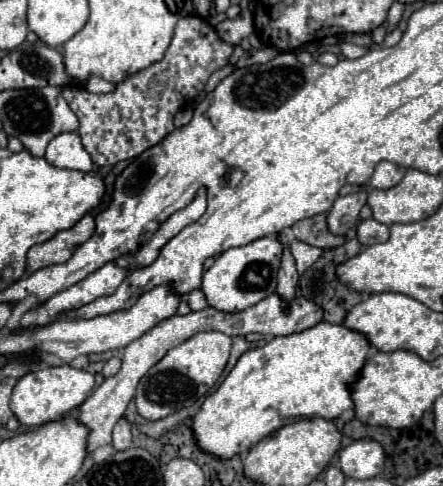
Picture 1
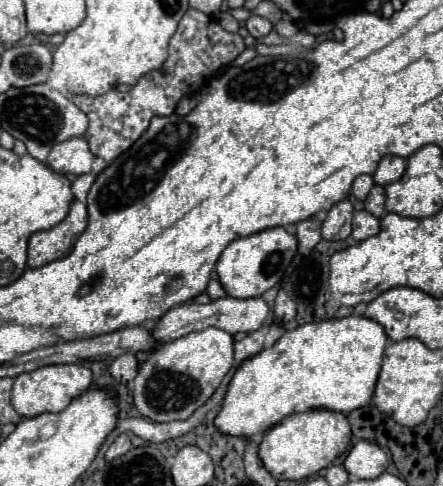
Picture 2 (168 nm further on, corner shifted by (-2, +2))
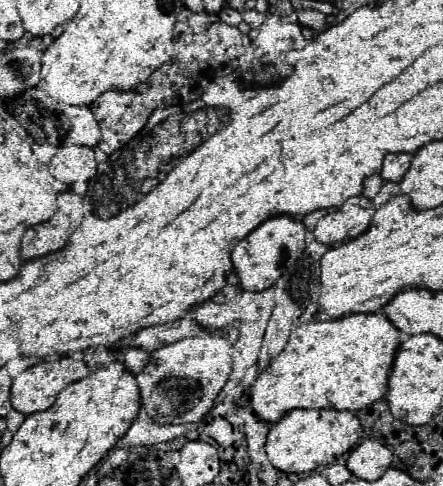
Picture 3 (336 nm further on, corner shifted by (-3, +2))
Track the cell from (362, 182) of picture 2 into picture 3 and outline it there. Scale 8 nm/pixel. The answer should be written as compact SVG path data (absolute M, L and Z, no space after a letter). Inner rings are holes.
M368 176L366 180L364 180L364 188L362 188L362 196L366 198L366 200L372 200L378 192L380 192L380 184L382 184L382 178L380 176Z

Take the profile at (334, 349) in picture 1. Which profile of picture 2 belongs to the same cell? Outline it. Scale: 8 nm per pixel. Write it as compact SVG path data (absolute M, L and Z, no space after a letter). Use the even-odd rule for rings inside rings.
M347 316L339 320L319 320L301 324L293 330L287 330L271 348L261 350L253 358L247 358L235 372L223 408L215 418L215 426L231 436L257 438L265 434L271 426L281 422L285 416L293 412L307 412L315 408L335 410L349 414L357 408L363 408L371 402L375 384L381 370L383 350L389 338L381 324L365 316Z

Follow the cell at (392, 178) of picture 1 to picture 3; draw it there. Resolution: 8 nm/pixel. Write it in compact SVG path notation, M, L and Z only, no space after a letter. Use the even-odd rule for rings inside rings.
M388 154L384 158L382 170L380 170L380 178L382 180L392 180L392 182L400 182L402 174L406 172L406 168L410 166L412 156L410 154Z

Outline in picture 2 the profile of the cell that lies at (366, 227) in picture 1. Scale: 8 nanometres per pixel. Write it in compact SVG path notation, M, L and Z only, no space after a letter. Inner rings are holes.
M359 210L353 214L353 232L351 236L359 242L359 240L365 240L369 236L375 236L379 234L381 226L379 226L379 218L375 218L373 214L369 214L367 210Z

